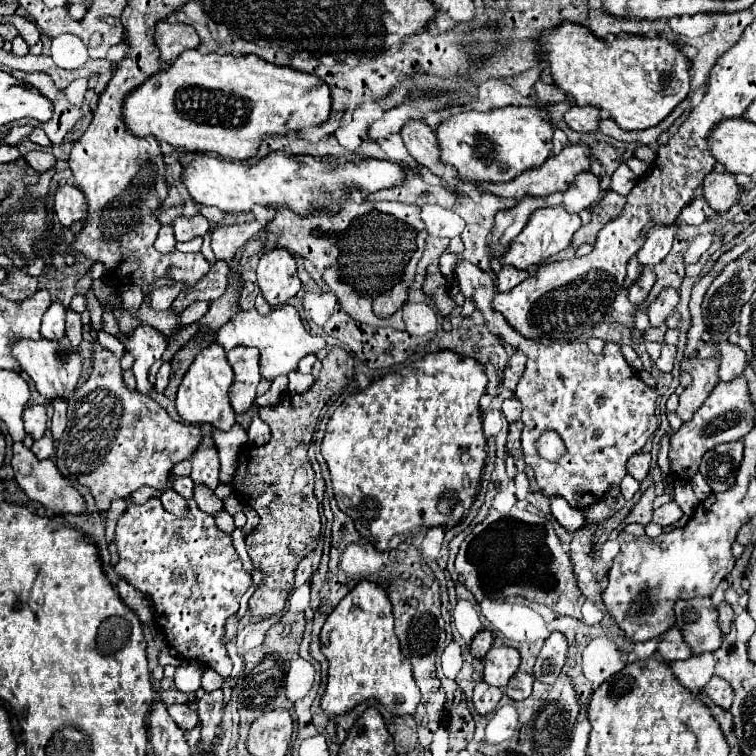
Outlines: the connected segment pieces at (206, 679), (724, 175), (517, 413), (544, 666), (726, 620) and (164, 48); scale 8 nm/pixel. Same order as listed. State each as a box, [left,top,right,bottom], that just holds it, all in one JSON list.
[[201,669,223,693],[703,171,741,213],[503,399,521,423],[533,633,567,683],[717,601,735,635],[155,21,199,63]]

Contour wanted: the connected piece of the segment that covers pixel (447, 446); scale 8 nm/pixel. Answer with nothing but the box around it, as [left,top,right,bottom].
[321,349,487,551]

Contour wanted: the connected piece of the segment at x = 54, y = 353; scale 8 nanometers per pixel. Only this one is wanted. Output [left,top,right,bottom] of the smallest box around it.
[13,337,81,403]

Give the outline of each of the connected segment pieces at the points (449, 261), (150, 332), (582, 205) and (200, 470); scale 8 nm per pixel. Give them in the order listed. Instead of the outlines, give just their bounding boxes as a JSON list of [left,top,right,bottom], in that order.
[[439,253,459,279],[121,325,167,395],[563,171,601,213],[191,425,219,489]]

